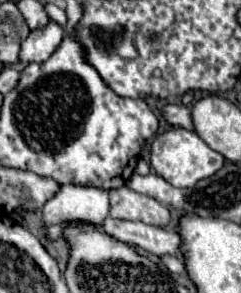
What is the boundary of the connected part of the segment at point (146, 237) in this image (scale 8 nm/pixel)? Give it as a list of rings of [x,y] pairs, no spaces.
[[[107,217],[103,223],[73,221],[77,225],[97,225],[103,233],[115,237],[123,243],[133,243],[153,255],[179,255],[179,233],[163,227],[147,225],[141,221],[123,221]]]

